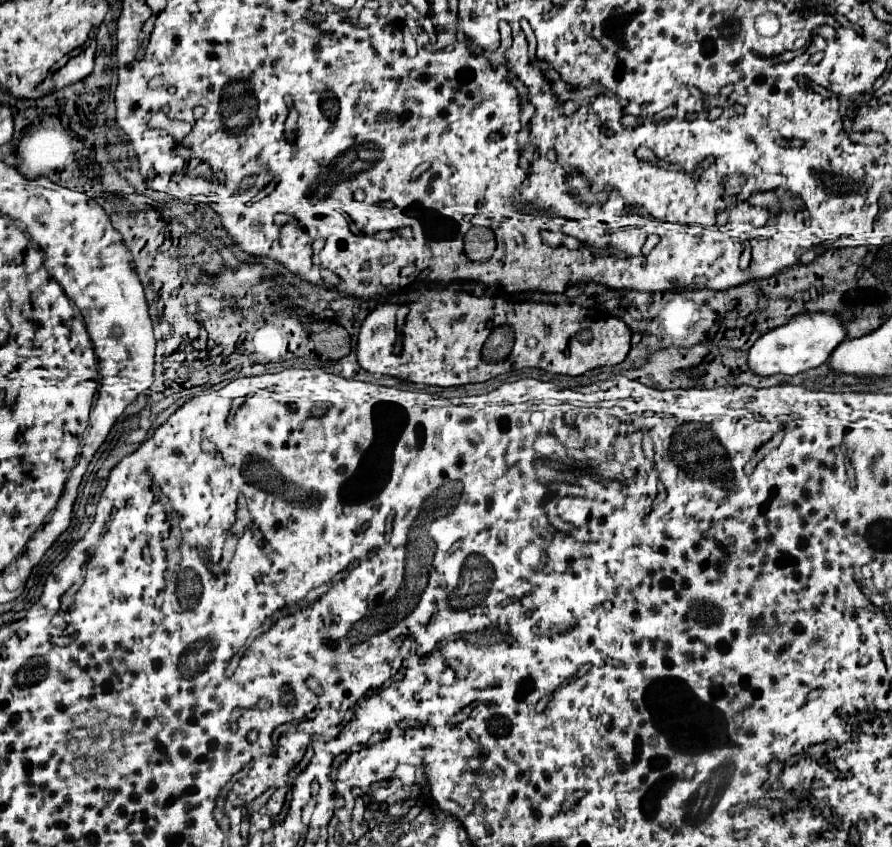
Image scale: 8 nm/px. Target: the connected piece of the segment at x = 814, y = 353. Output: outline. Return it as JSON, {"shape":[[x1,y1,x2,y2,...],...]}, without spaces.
{"shape":[[832,312,802,314,760,336,748,352,748,364,750,370,758,376,772,376,772,374,794,376,798,372,818,368,820,364,824,364,834,352,834,348,844,342,844,338,846,338,846,328,838,314]]}

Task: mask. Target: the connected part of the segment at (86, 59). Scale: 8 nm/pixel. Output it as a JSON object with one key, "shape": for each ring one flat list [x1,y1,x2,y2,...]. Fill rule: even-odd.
{"shape":[[91,41,90,45,78,56,70,58,66,66,62,66,58,72,52,74,54,88,58,90,58,88,64,88,68,84,74,84,74,82,80,82,82,78,86,78,93,71,96,52,96,41]]}

